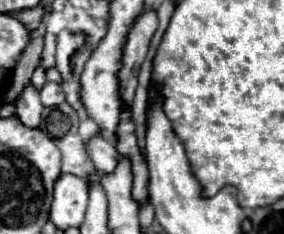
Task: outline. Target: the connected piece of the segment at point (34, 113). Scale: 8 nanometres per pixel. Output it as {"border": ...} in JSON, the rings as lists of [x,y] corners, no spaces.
{"border":[[[28,83],[22,93],[18,95],[16,99],[16,109],[18,109],[18,117],[24,125],[28,127],[38,127],[40,125],[40,119],[42,119],[42,103],[40,103],[40,97],[38,97],[38,89]]]}

